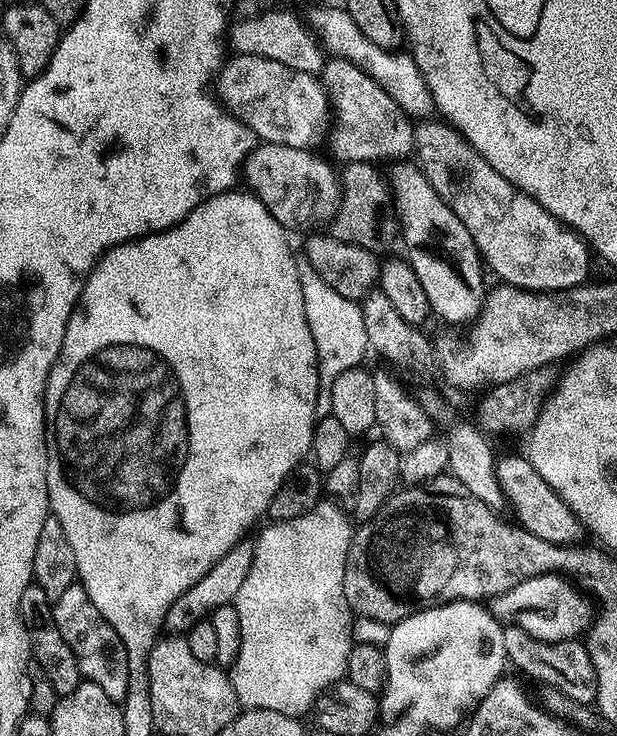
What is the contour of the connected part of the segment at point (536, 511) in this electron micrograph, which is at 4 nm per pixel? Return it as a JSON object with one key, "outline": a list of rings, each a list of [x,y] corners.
{"outline":[[[527,455],[503,456],[496,462],[498,482],[502,486],[507,505],[516,514],[515,520],[519,527],[524,528],[530,534],[542,538],[542,542],[561,544],[563,546],[576,546],[581,543],[580,535],[585,535],[586,529],[581,524],[574,510],[561,498],[553,488],[548,485],[546,478],[534,470],[534,466],[528,461]]]}

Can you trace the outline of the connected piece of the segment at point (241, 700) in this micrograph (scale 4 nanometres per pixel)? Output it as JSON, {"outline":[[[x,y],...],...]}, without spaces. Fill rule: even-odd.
{"outline":[[[321,502],[314,510],[302,514],[298,518],[269,523],[269,528],[262,529],[260,538],[255,539],[254,566],[250,568],[250,574],[246,576],[246,582],[242,582],[234,601],[238,610],[238,622],[242,626],[242,646],[238,650],[238,658],[230,666],[230,679],[234,686],[236,703],[241,709],[278,710],[278,714],[300,718],[305,715],[303,712],[311,713],[313,711],[316,698],[320,693],[345,679],[346,658],[350,658],[350,650],[354,643],[352,639],[354,613],[352,607],[346,602],[346,594],[344,593],[344,567],[348,561],[348,551],[352,545],[354,528],[353,525],[348,525],[348,520],[343,515],[347,516],[335,503]]]}

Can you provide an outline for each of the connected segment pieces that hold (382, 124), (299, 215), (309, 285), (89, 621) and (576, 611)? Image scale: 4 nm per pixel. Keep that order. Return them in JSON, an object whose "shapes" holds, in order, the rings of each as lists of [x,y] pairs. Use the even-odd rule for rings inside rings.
{"shapes":[[[[332,58],[327,61],[322,76],[334,113],[336,141],[332,148],[340,152],[344,162],[367,160],[370,164],[379,165],[380,160],[404,162],[413,155],[416,124],[411,116],[404,113],[402,106],[398,106],[398,102],[394,102],[394,98],[390,98],[390,94],[386,94],[374,78],[370,78],[370,74],[358,70],[354,62]]],[[[257,143],[249,156],[244,157],[242,180],[247,191],[251,192],[270,210],[270,214],[286,230],[292,228],[308,228],[307,230],[320,230],[331,225],[335,220],[342,199],[342,180],[322,157],[316,156],[315,151],[281,144]]],[[[304,276],[302,282],[303,312],[306,322],[310,322],[310,334],[314,334],[314,350],[316,351],[316,365],[320,389],[316,403],[317,417],[329,415],[331,410],[331,387],[340,374],[351,368],[359,368],[365,363],[364,355],[369,355],[370,349],[366,338],[363,310],[357,301],[342,298],[338,290],[318,290],[316,276]]],[[[77,582],[66,586],[62,594],[52,606],[54,614],[54,626],[66,638],[66,646],[74,650],[74,658],[78,658],[78,670],[81,677],[87,683],[98,686],[106,694],[106,698],[122,702],[126,698],[126,686],[128,685],[128,655],[126,646],[122,646],[122,638],[114,634],[114,626],[106,622],[98,614],[98,606],[90,602],[90,594]]],[[[547,572],[534,578],[526,578],[503,592],[501,596],[492,597],[490,611],[497,620],[526,630],[526,634],[539,640],[574,640],[587,633],[594,619],[592,604],[583,594],[585,595],[569,577]]]]}

